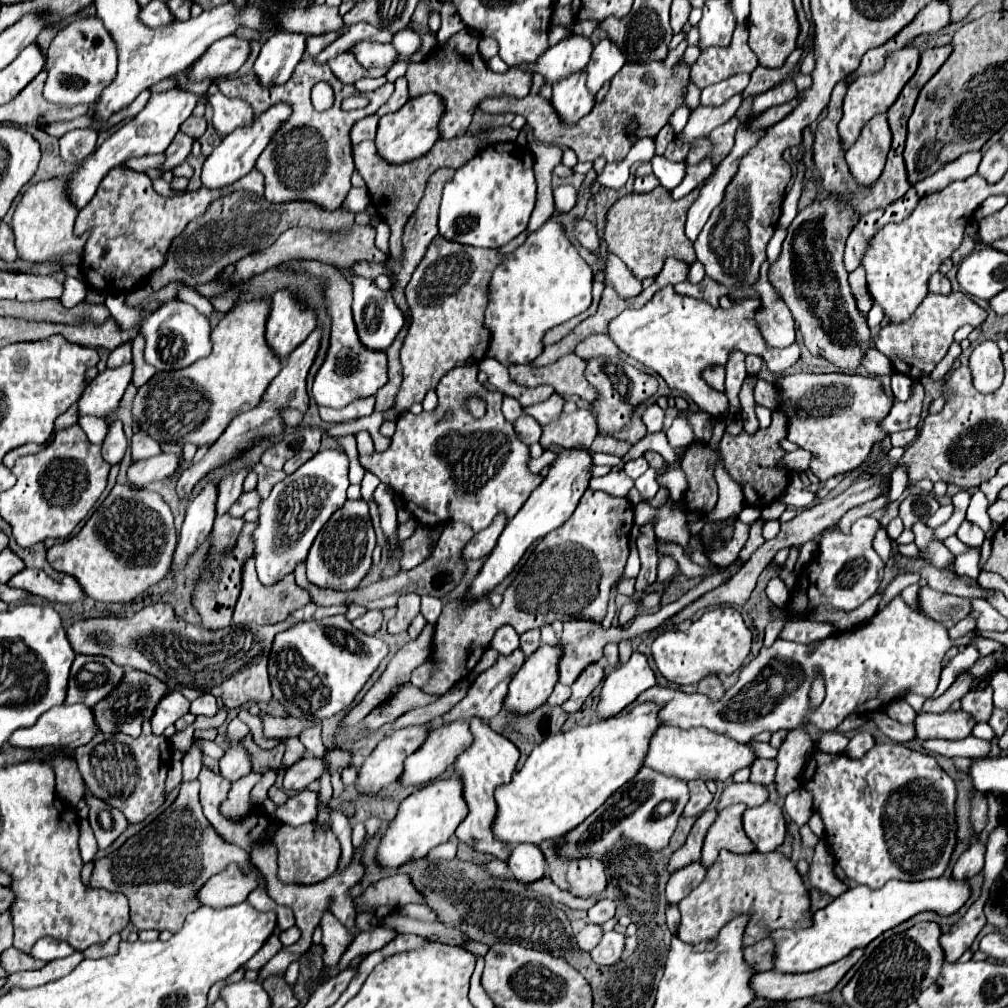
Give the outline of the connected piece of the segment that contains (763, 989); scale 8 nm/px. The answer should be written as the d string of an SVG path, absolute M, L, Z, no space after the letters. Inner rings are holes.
M855 949L841 961L835 961L833 965L809 973L795 973L795 975L781 971L757 973L751 981L751 987L757 993L757 997L765 997L773 1001L793 1001L793 999L823 995L829 993L843 979L843 975L859 961L861 955L863 949Z

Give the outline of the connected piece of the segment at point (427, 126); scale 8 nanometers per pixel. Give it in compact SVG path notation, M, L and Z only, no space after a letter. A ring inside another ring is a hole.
M425 93L415 99L409 99L397 113L389 113L379 119L379 129L375 137L377 151L383 159L389 163L405 163L413 161L417 157L423 157L441 137L439 133L439 121L445 113L445 103L439 95Z

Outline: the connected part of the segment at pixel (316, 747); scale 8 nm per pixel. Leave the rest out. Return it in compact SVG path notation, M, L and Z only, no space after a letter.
M311 725L311 727L303 729L301 735L299 735L299 739L301 739L301 743L311 751L313 757L319 757L319 759L325 757L327 747L325 747L323 741L321 741L321 725Z

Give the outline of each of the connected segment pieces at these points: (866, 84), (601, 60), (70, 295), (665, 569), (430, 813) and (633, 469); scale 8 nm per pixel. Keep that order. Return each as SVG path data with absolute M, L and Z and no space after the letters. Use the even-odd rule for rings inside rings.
M907 45L903 49L897 49L897 51L889 53L881 71L861 75L861 77L855 79L855 83L849 85L849 91L847 91L845 101L843 101L843 119L839 123L839 135L843 139L843 147L845 149L849 145L853 145L853 141L859 135L859 131L863 129L863 125L871 117L875 117L877 113L885 113L895 103L895 99L899 97L899 93L905 87L905 83L917 71L917 65L919 65L919 51L917 51L917 47L909 47Z
M611 39L599 41L587 65L589 91L597 93L605 81L611 81L621 71L625 61L625 55L621 55L621 49L615 43L611 43Z
M67 277L63 287L65 287L65 291L63 291L63 297L61 297L61 305L65 309L71 309L85 299L85 283L81 283L79 279Z
M661 557L659 561L659 573L657 573L657 581L665 583L669 579L673 579L677 573L677 563L671 557Z
M451 775L447 779L435 779L425 787L413 791L407 799L401 801L397 817L389 823L389 829L379 845L377 863L381 867L401 867L413 859L425 857L433 847L449 841L449 837L465 819L465 799L461 795L461 779Z
M639 457L639 459L633 459L633 461L629 461L629 463L625 463L625 467L623 467L623 471L631 477L631 479L637 479L639 475L643 475L645 471L647 471L647 461L643 459L643 457Z

